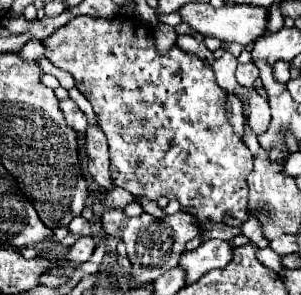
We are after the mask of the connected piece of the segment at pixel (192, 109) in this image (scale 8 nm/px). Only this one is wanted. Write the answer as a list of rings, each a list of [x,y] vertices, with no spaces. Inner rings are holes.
[[[76,16],[42,42],[46,46],[46,58],[74,76],[76,88],[98,114],[98,126],[108,138],[110,172],[116,186],[150,200],[158,200],[160,196],[178,198],[182,210],[196,216],[198,224],[206,220],[222,222],[226,214],[242,222],[250,218],[246,176],[254,170],[254,156],[232,132],[224,116],[226,92],[216,84],[210,64],[178,46],[166,56],[158,54],[152,42],[152,30],[142,22],[132,22],[122,16],[114,20]]]

